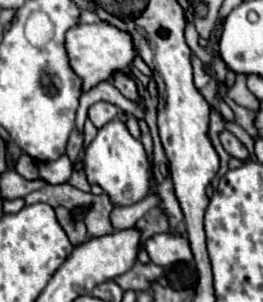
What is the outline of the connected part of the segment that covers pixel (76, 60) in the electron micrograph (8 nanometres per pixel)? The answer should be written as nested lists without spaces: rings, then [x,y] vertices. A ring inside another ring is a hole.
[[[94,22],[94,24],[78,24],[66,32],[66,54],[70,68],[74,74],[82,80],[82,90],[90,90],[102,80],[110,80],[112,70],[124,70],[128,76],[130,70],[128,66],[132,64],[132,58],[136,56],[136,50],[132,46],[132,38],[128,34],[120,34],[114,26],[108,26],[106,22]]]

